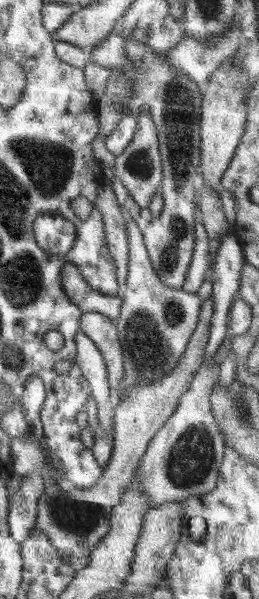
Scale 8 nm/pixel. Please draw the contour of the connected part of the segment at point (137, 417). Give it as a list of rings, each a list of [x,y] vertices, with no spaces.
[[[211,293],[202,301],[196,329],[171,374],[150,382],[147,386],[134,386],[121,392],[120,402],[114,410],[114,447],[100,479],[91,488],[74,487],[69,491],[63,491],[57,483],[45,482],[44,491],[37,500],[35,527],[48,536],[50,543],[58,550],[58,556],[73,569],[79,571],[87,566],[90,552],[109,532],[113,507],[121,502],[151,439],[176,411],[181,396],[189,390],[194,376],[204,362],[203,353],[208,343],[214,311],[213,297],[214,294]]]

